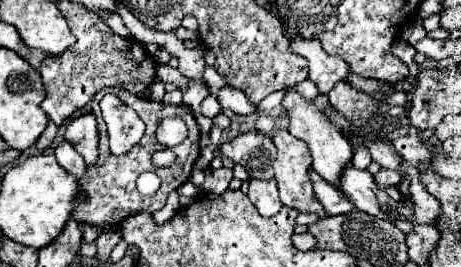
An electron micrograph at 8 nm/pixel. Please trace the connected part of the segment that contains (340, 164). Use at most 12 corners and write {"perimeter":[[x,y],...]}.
{"perimeter":[[289,92],[289,132],[309,146],[313,170],[331,186],[351,164],[349,140],[327,124],[327,96]]}

